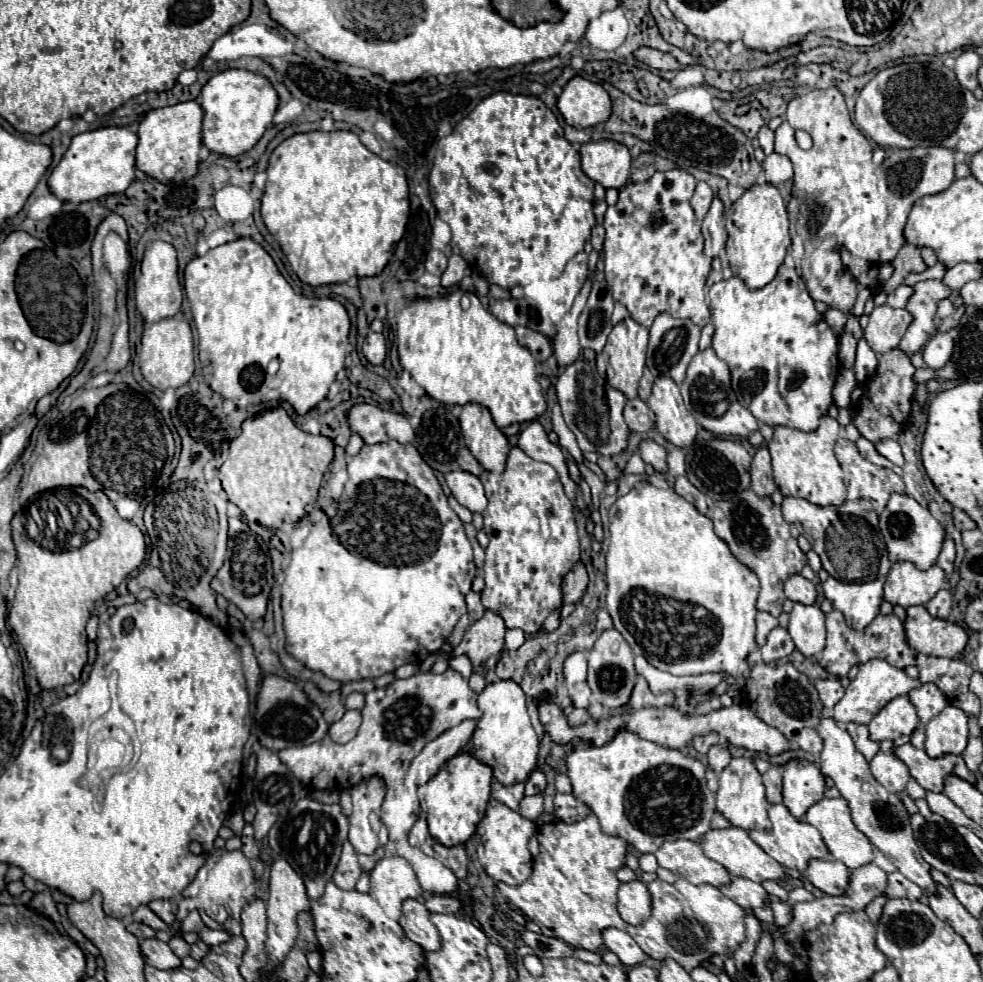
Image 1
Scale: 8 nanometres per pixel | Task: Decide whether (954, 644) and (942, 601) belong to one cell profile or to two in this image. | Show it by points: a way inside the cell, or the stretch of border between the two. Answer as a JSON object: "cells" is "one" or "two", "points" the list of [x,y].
{"cells":"two","points":[[925,606],[925,608],[928,610],[928,613],[930,613],[932,617],[937,617],[938,619],[945,620],[951,619]]}

